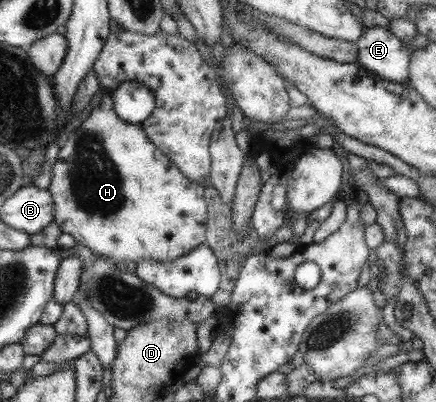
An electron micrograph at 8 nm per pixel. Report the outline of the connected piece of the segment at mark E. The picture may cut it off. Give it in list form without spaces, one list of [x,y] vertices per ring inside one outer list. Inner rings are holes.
[[[374,26],[363,30],[363,36],[355,41],[358,50],[357,64],[367,71],[373,71],[381,78],[391,82],[401,83],[407,81],[409,50],[404,42],[396,37],[388,28]]]

